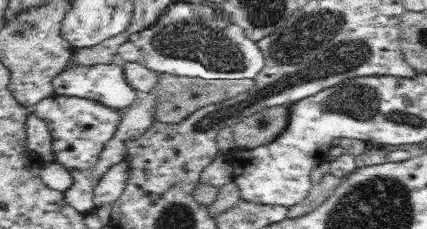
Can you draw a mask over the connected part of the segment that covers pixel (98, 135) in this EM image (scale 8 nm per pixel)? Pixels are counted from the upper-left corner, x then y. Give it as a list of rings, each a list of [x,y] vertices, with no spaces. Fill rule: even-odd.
[[[49,97],[34,105],[32,112],[46,122],[50,131],[54,162],[69,170],[86,170],[95,166],[106,141],[116,134],[122,120],[120,110],[111,110],[98,102],[77,97]]]

